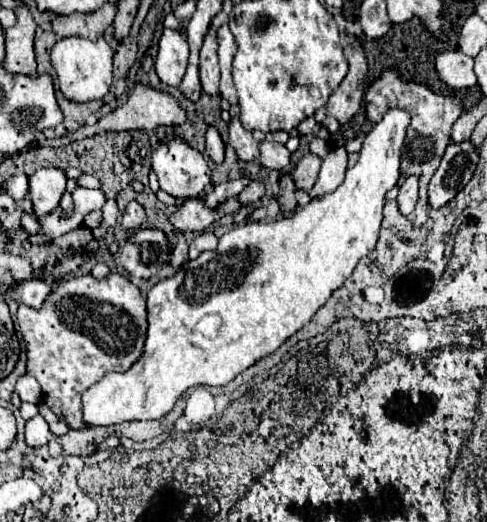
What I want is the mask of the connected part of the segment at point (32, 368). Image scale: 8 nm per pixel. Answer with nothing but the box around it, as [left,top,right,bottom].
[19,273,147,431]

